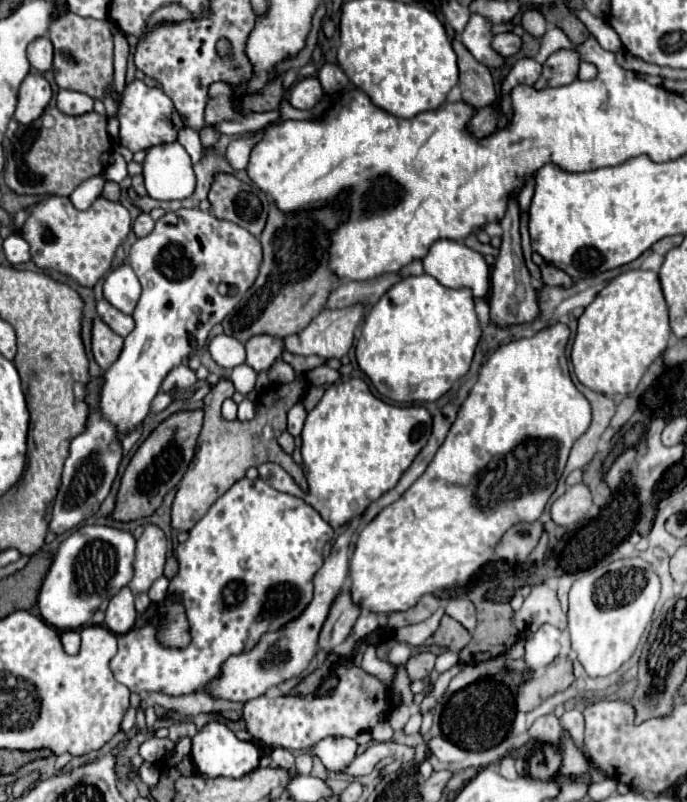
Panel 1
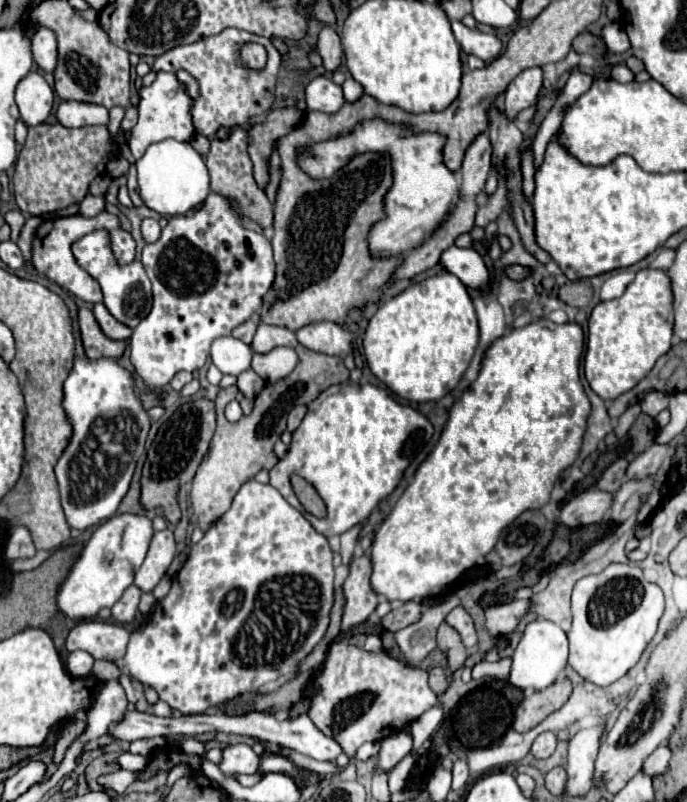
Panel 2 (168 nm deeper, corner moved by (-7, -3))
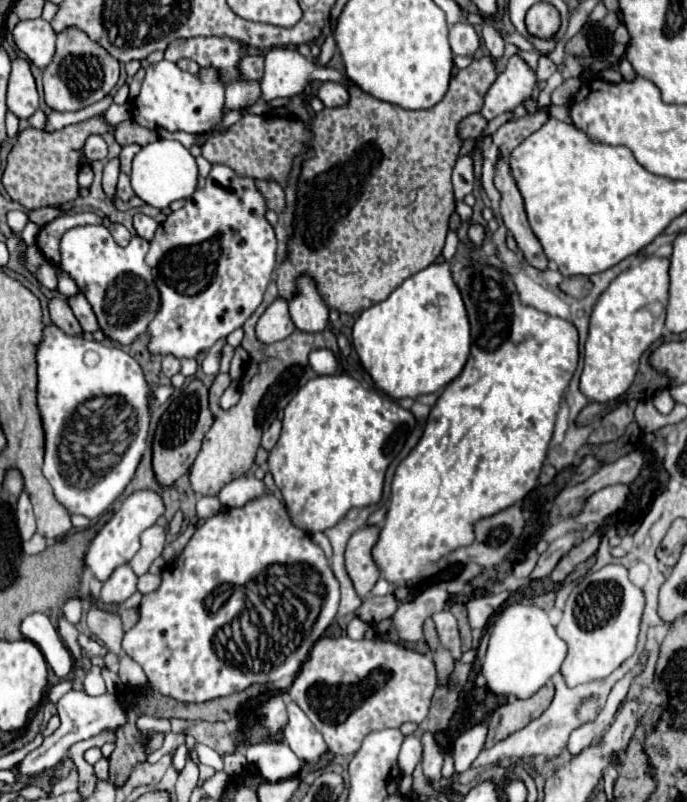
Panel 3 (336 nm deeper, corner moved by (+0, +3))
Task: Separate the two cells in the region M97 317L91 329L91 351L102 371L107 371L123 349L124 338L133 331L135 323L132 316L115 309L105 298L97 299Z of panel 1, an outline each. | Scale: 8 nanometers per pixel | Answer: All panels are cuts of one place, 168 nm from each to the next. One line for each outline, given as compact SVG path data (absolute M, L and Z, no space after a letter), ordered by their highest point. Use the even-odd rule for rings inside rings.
M99 297L97 299L96 308L97 315L111 328L111 331L116 333L116 335L125 338L133 331L135 323L132 316L121 313L121 311L115 309L111 303L106 301L105 298Z
M99 316L92 320L91 351L93 358L102 371L107 371L123 349L124 338L116 335Z

